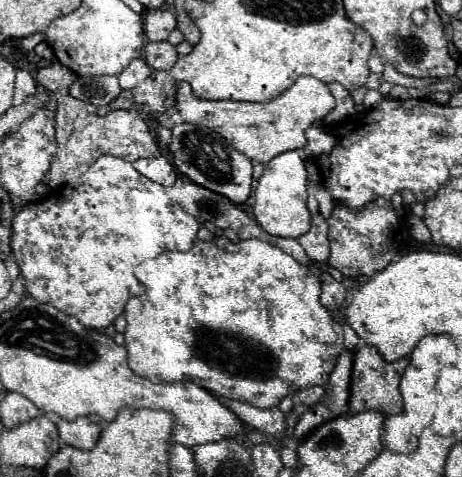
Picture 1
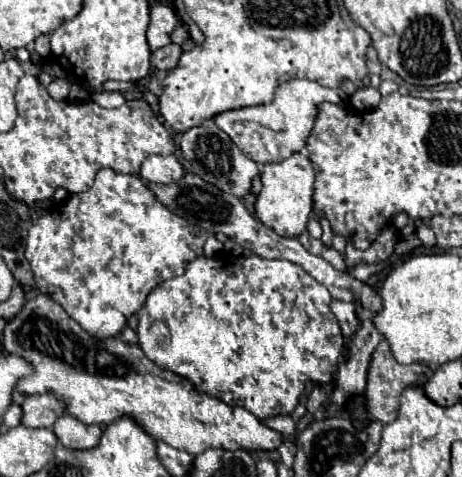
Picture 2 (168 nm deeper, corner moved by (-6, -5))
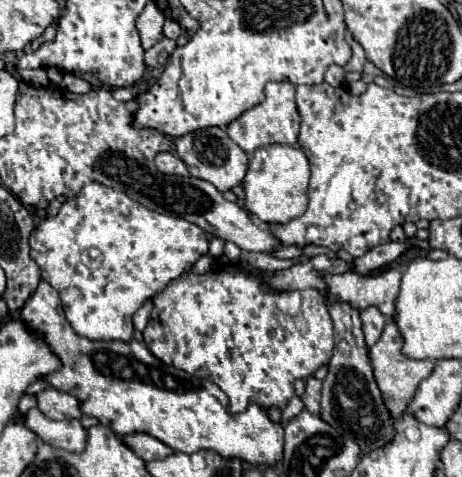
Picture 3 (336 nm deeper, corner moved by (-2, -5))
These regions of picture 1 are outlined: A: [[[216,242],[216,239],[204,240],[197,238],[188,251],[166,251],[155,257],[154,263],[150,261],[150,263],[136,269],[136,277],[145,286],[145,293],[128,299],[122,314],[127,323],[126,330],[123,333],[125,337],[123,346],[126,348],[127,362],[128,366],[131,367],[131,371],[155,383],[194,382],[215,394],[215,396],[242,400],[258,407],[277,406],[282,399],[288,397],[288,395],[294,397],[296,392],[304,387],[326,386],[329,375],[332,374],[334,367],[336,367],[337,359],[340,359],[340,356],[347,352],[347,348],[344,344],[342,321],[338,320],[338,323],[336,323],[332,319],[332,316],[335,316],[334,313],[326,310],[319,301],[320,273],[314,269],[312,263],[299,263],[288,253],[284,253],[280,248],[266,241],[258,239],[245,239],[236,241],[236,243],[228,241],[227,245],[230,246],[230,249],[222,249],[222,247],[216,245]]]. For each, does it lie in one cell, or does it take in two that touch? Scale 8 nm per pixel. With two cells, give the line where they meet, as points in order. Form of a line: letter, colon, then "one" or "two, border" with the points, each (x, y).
A: one

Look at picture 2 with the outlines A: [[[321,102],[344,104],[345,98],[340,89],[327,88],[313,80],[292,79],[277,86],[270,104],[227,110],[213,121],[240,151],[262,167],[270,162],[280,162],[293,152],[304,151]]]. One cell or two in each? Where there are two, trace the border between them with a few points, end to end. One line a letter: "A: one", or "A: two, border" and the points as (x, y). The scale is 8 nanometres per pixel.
A: one

